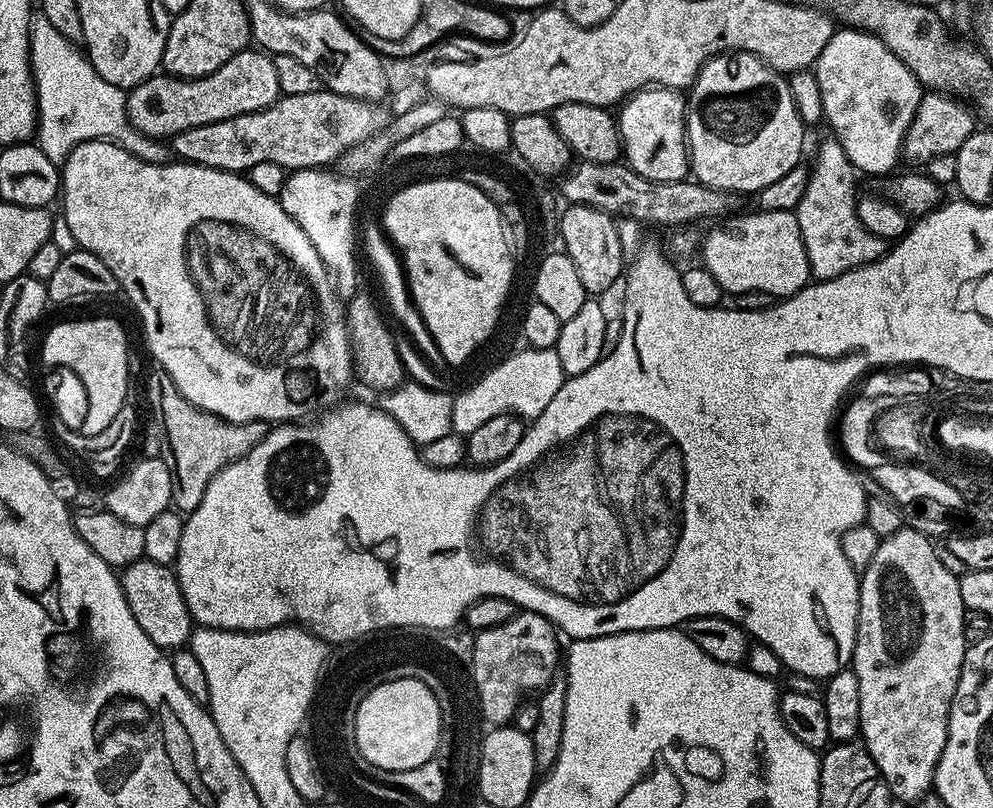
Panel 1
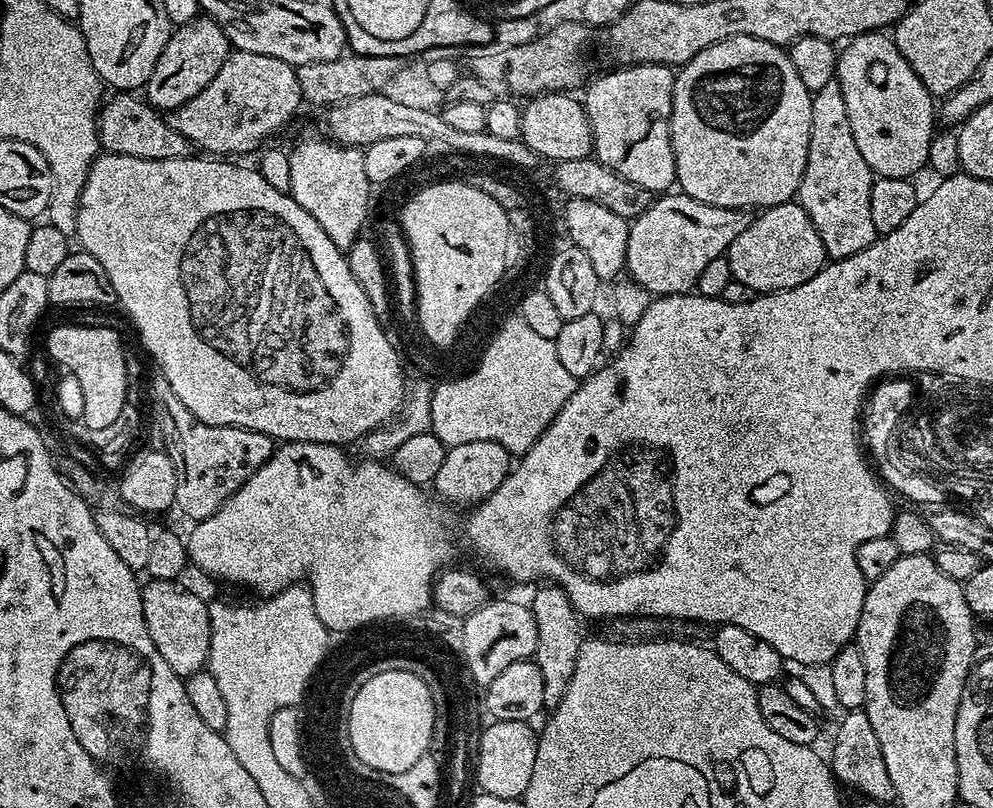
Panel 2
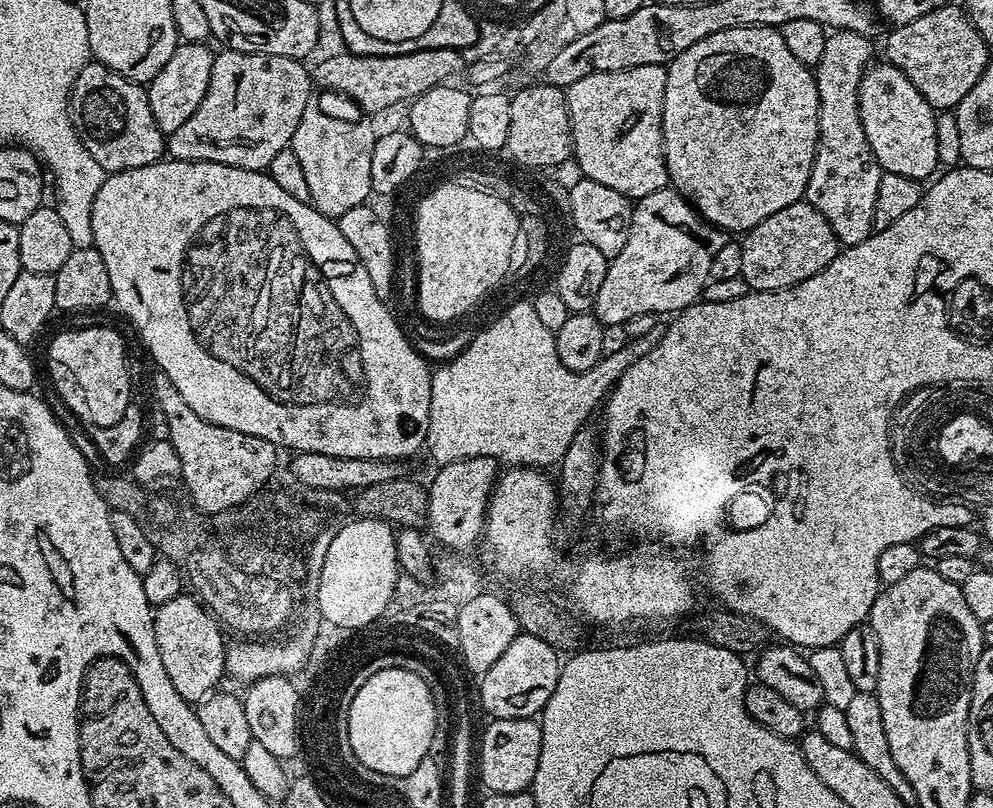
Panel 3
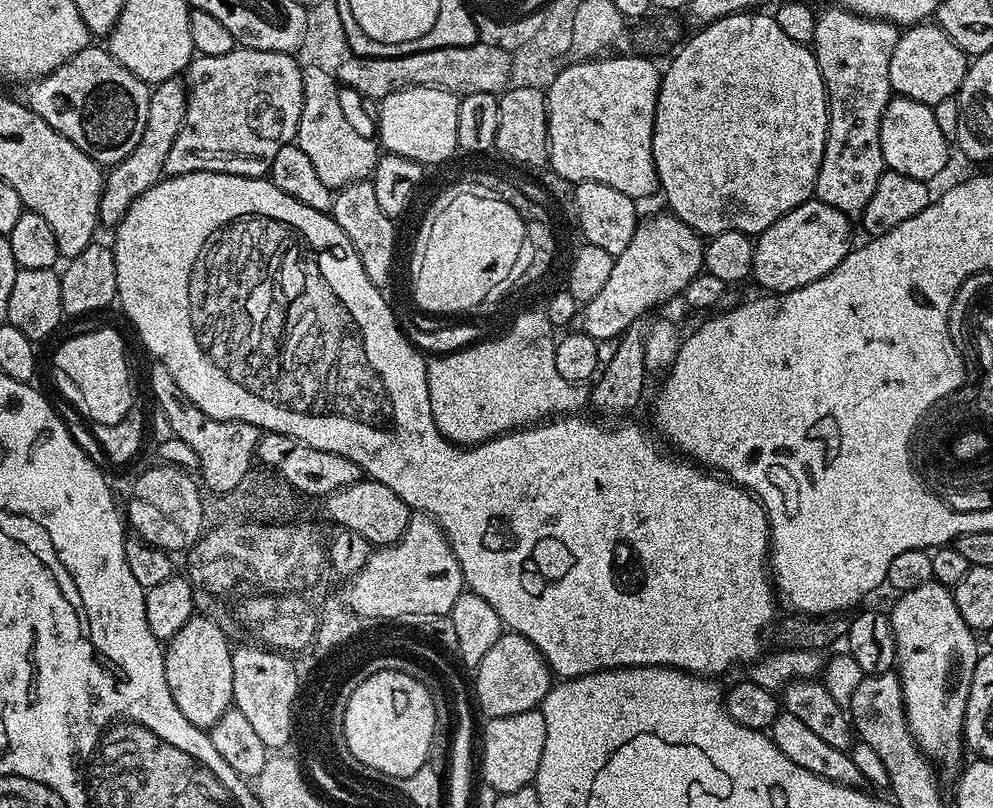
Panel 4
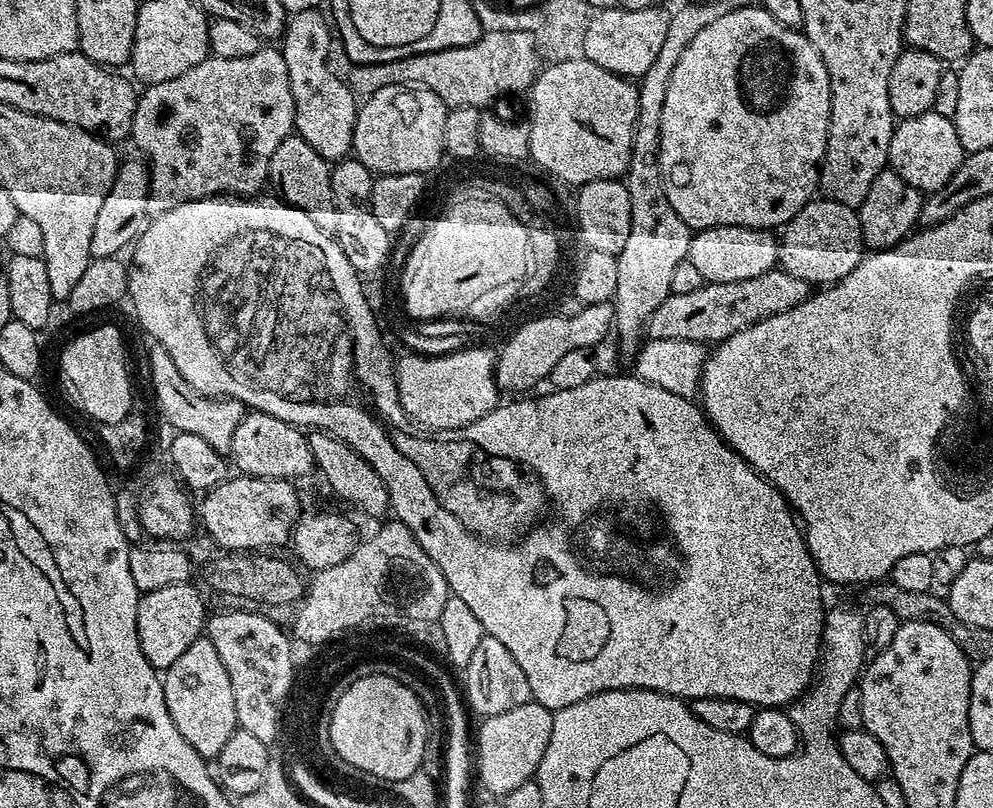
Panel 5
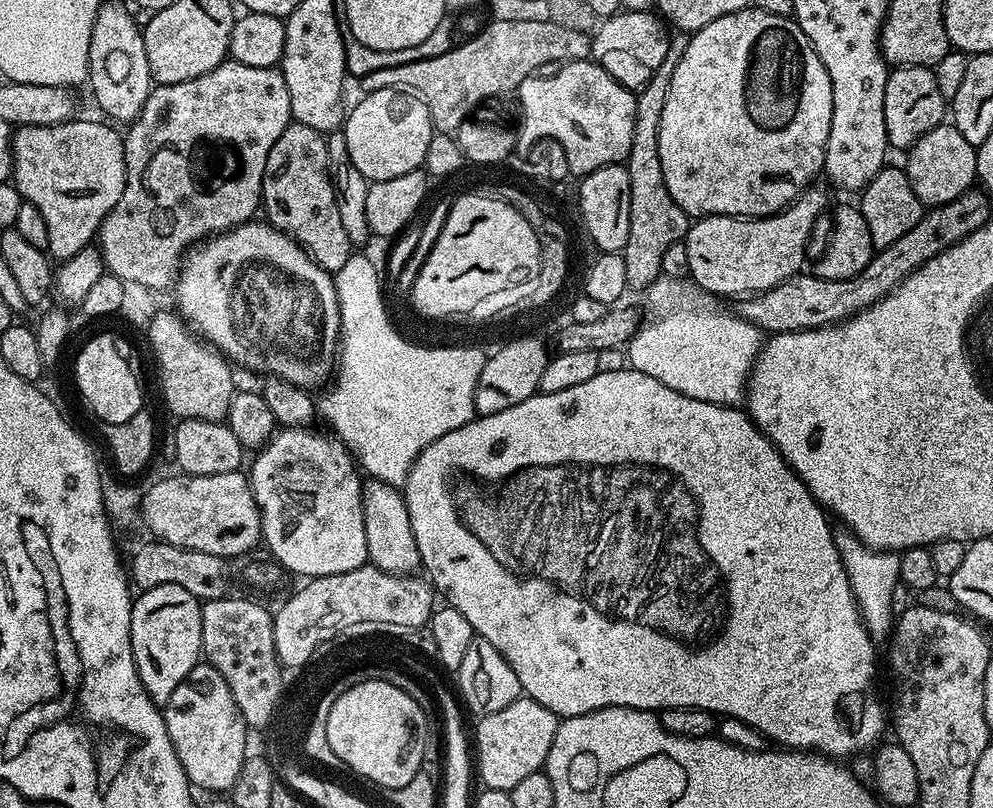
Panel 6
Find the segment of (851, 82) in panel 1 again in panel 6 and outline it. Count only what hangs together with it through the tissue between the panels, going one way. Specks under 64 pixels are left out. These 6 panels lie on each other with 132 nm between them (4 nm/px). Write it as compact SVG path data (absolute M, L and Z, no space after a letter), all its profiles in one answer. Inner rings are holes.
M951 123L939 124L934 130L922 134L918 142L907 149L906 171L914 194L925 206L945 204L958 198L963 192L977 183L976 148Z

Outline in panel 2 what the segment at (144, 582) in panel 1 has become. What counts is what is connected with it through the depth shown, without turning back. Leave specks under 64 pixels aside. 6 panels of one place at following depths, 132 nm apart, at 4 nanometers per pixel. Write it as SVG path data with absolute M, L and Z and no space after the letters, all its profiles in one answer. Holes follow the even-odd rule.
M149 579L147 583L140 590L142 614L146 622L146 630L150 630L150 638L154 642L158 654L162 654L162 658L166 658L170 670L174 670L181 678L201 671L207 665L210 654L210 618L206 600L203 600L198 593L191 592L180 580Z

